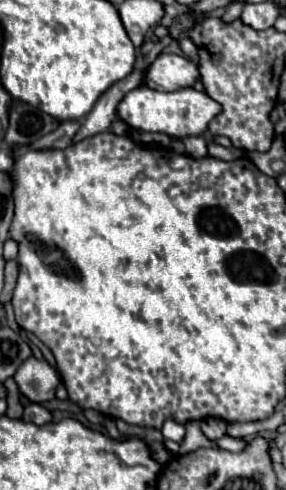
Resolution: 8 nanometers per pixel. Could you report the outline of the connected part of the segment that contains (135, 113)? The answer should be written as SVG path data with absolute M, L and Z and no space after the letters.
M137 87L129 91L121 105L117 105L117 117L131 125L137 131L159 131L171 137L185 137L185 135L203 135L207 131L207 123L221 111L221 105L215 103L209 95L195 91L193 87L177 89L177 91L155 91L149 87Z

